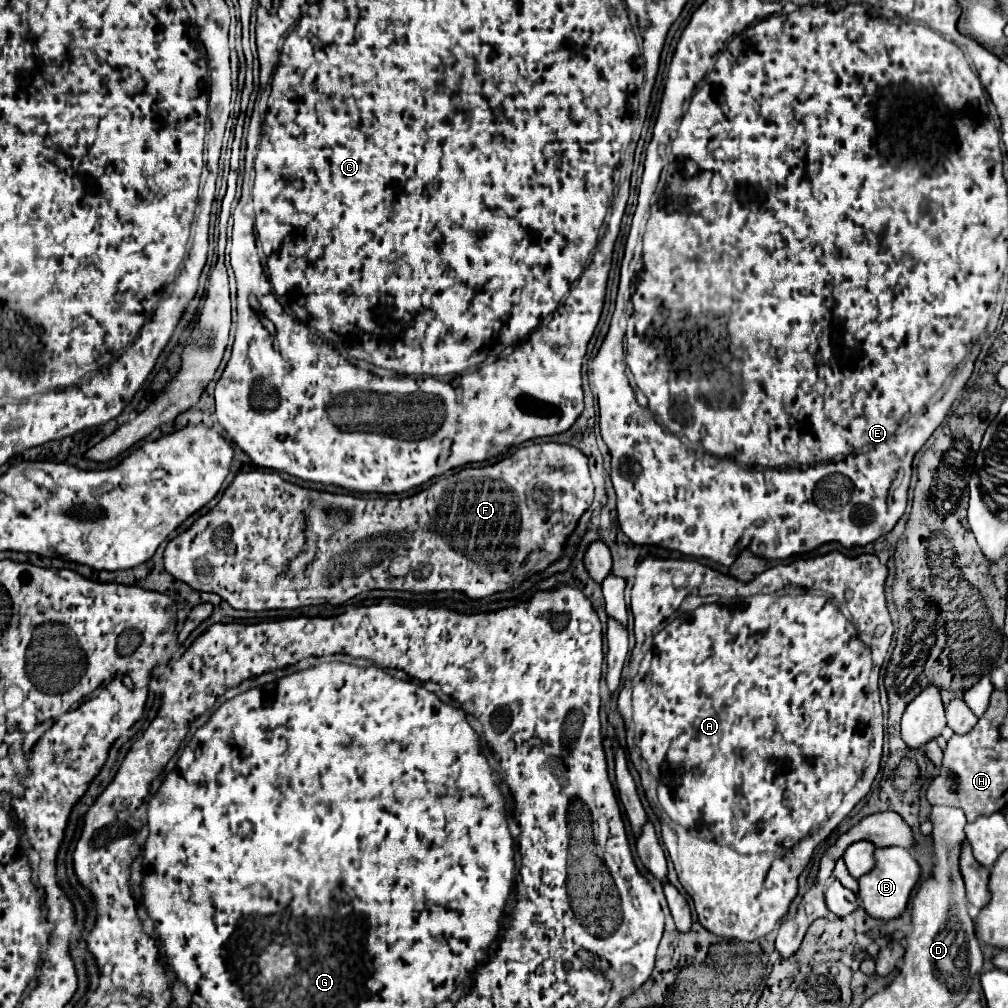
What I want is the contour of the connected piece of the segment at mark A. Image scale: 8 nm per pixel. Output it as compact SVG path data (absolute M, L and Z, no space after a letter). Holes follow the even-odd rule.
M832 551L832 553L822 555L822 557L812 557L812 559L798 559L798 561L794 561L792 565L783 565L779 563L764 573L756 576L756 579L754 579L752 583L748 583L748 585L744 585L743 582L731 576L725 576L715 569L704 567L704 565L700 565L700 563L696 563L696 561L684 561L684 559L656 559L656 557L648 557L648 559L644 559L644 561L638 565L636 583L634 583L634 587L632 587L630 600L630 610L634 617L636 653L640 653L640 647L642 647L644 639L654 636L654 634L661 630L663 628L663 624L674 613L671 606L674 597L688 597L688 595L696 595L701 592L703 593L703 596L717 595L721 599L723 598L720 603L712 603L712 605L702 605L702 607L698 607L698 609L696 609L696 621L678 619L678 621L670 623L666 629L662 629L662 631L654 637L654 651L652 651L652 653L646 653L646 657L644 657L644 659L642 659L642 663L640 663L640 669L638 669L636 677L632 679L632 683L634 683L634 699L632 699L631 691L624 687L619 691L617 696L617 708L624 720L630 759L632 759L632 763L634 763L636 771L640 773L642 787L646 789L647 800L650 801L650 805L661 823L661 829L672 829L670 826L678 824L684 829L688 829L688 831L694 831L694 833L698 835L698 837L696 837L696 835L678 835L678 837L677 835L662 835L662 839L664 839L665 849L668 851L670 857L672 857L672 861L674 861L674 869L676 869L676 873L678 873L678 879L681 885L688 895L690 895L692 901L694 901L694 907L696 907L696 913L698 913L700 923L702 923L708 931L712 931L712 933L716 933L716 935L724 935L724 937L738 939L738 941L756 941L756 939L762 939L766 933L770 933L770 931L774 929L774 925L778 923L778 919L780 919L780 917L784 917L784 915L788 913L788 907L790 907L792 899L794 899L794 897L796 897L796 893L798 893L798 877L800 877L800 873L804 871L804 867L808 865L808 861L810 861L810 857L812 857L812 851L814 851L814 849L816 849L816 847L818 847L818 845L820 845L820 843L822 843L822 841L832 833L832 829L834 829L834 827L836 827L844 817L847 817L848 813L852 811L852 807L854 807L854 805L856 805L856 803L858 803L858 801L860 801L860 799L870 791L870 785L873 784L874 777L876 777L876 773L878 773L878 769L880 769L880 757L882 757L884 744L883 711L879 696L879 672L888 655L888 650L894 634L894 625L891 620L890 613L888 613L888 609L886 609L886 599L884 599L884 581L886 581L886 577L888 577L888 569L886 569L886 565L882 565L882 563L878 561L878 557L876 557L876 555L860 555L860 557L852 557L852 559L850 559L850 557L846 557L846 555L838 553L838 551ZM786 581L788 581L790 589L800 589L800 591L784 593L784 589L780 589L780 583L784 583L782 587L786 587ZM842 605L850 611L850 615L854 617L854 623L852 623L852 621L848 621L848 617L844 617L844 607L842 607ZM762 851L774 851L774 853L776 853L769 870L768 863L770 863L770 853L764 853L764 855L742 855L742 853L762 853Z

